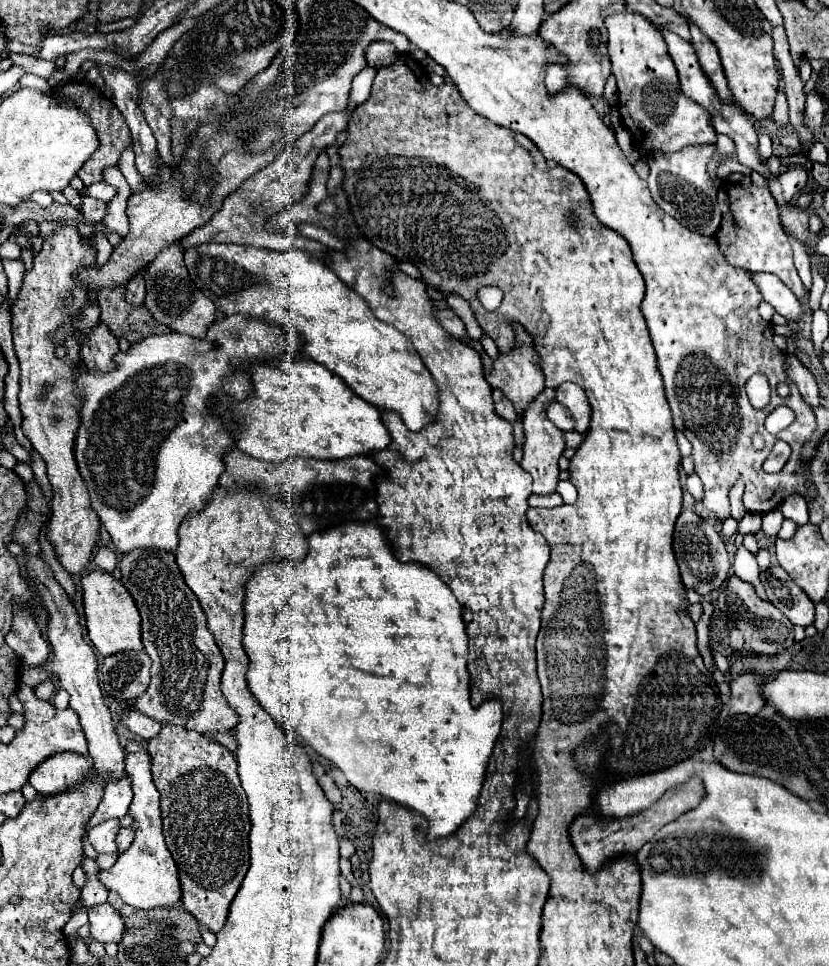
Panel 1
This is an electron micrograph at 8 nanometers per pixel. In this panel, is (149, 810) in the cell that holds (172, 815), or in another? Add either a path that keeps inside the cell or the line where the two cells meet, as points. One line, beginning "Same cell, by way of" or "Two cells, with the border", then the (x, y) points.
Two cells, with the border (145, 741), (147, 751), (152, 757), (151, 771), (153, 783), (160, 793), (162, 832), (164, 832), (166, 846), (169, 848), (178, 867), (182, 894)

